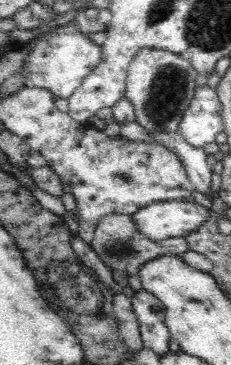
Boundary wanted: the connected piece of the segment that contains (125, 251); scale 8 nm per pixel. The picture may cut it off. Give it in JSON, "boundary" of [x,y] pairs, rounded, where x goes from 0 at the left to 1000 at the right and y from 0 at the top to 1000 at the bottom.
{"boundary":[[[481,584],[437,597],[390,674],[506,762],[541,767],[589,751],[602,753],[619,723],[706,701],[701,674],[602,636],[571,592],[554,586]]]}

